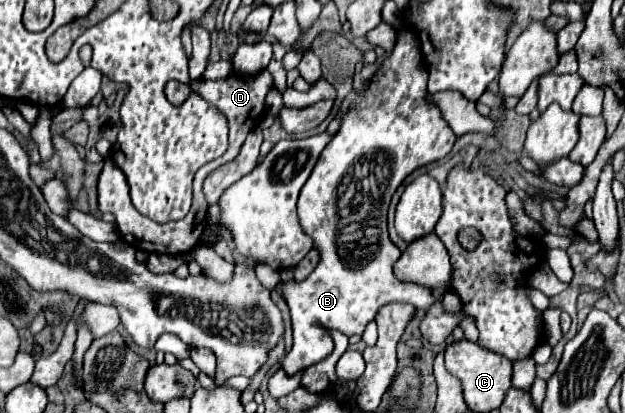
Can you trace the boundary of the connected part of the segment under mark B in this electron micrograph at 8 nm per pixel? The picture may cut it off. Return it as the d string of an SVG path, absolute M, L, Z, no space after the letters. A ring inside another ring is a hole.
M400 29L398 43L392 55L382 61L366 91L352 91L338 111L338 117L342 115L342 125L334 139L322 151L298 199L300 225L314 239L314 247L320 251L320 263L306 279L290 279L282 283L282 297L290 307L294 329L294 347L282 361L282 367L288 375L296 375L332 353L332 329L344 333L346 337L362 335L366 325L376 317L378 309L390 301L404 301L414 305L416 309L426 309L434 303L430 289L398 281L394 277L392 265L400 257L400 249L390 241L386 223L388 203L400 183L414 169L446 157L456 141L456 135L450 133L450 127L442 119L438 107L426 101L426 93L426 69L422 65L420 39L412 31Z

